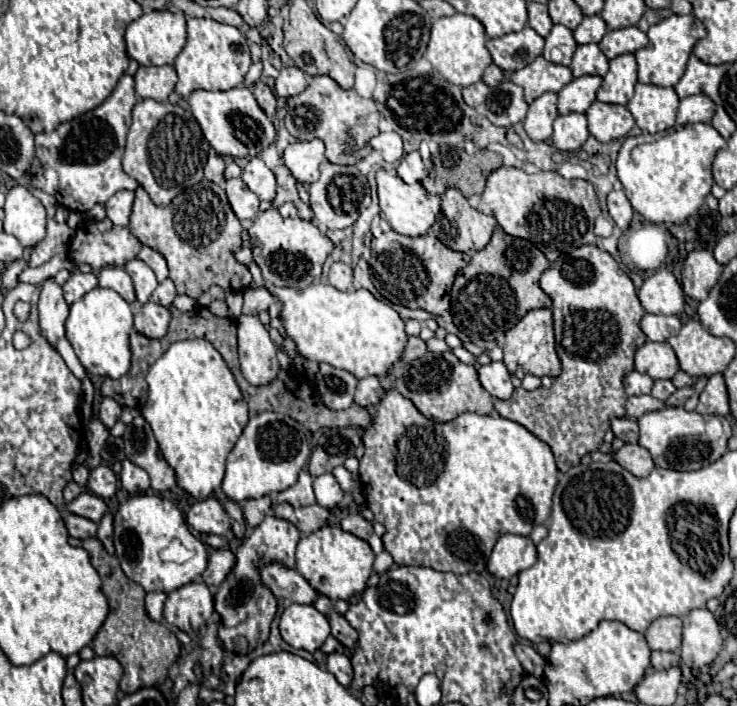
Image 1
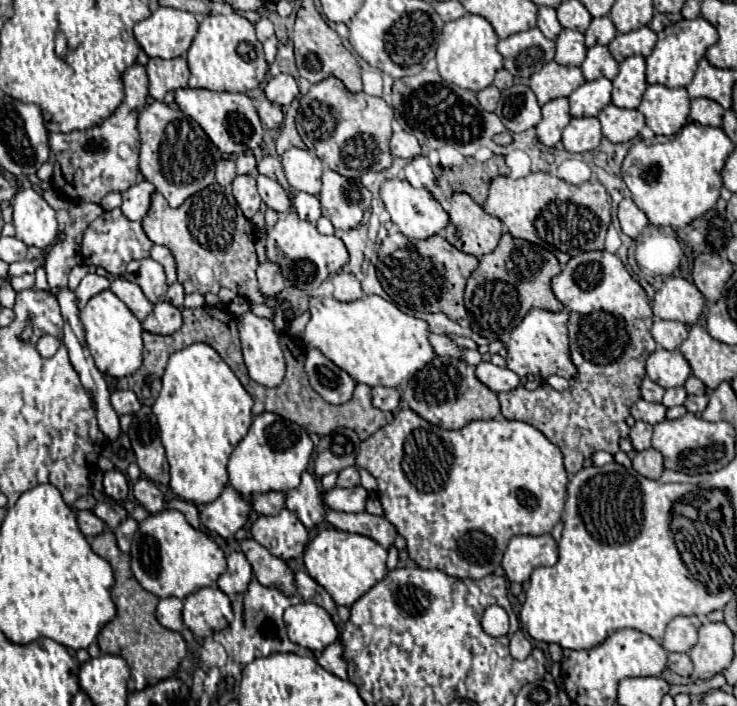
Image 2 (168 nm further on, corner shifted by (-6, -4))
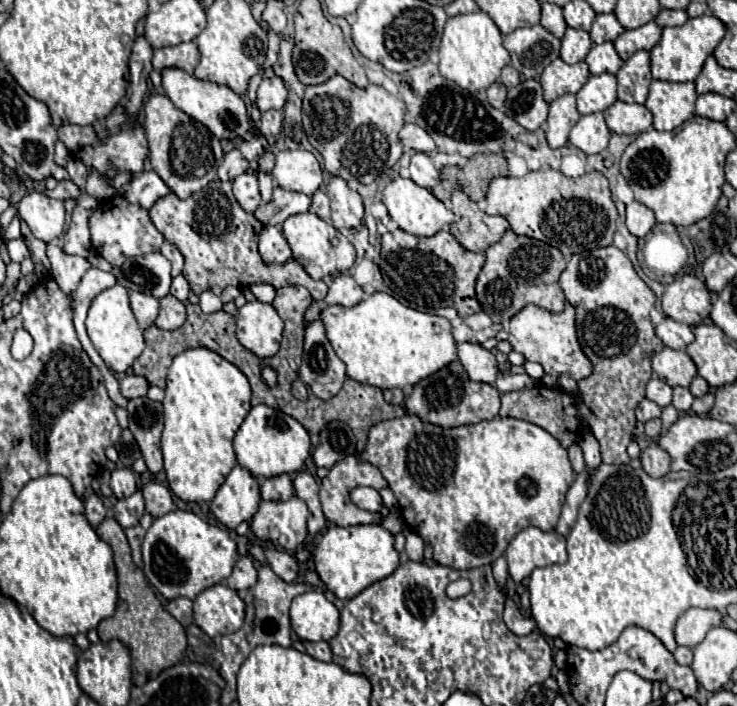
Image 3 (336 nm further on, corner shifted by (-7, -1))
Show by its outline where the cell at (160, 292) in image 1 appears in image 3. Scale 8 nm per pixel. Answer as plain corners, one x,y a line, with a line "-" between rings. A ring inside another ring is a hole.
183,275
175,277
173,283
171,283
171,295
177,297
179,301
187,303
187,293
189,293
189,285
187,285
187,279

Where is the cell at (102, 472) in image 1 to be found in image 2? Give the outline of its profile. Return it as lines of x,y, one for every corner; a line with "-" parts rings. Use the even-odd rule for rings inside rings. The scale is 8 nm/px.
110,470
104,474
104,490
108,496
112,496
114,500
128,500
130,496
130,486
128,486
128,478
124,472
120,470

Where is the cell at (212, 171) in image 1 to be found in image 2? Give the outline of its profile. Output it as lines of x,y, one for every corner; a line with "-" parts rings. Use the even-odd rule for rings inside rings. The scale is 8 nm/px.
232,158
220,160
216,166
216,180
220,186
230,186
236,178
236,162

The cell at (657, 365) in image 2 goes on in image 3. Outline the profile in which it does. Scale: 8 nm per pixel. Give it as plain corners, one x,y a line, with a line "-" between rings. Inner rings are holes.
663,347
659,353
655,353
651,357
651,365
655,375
671,387
689,387
697,375
693,359
685,351
675,351
669,347

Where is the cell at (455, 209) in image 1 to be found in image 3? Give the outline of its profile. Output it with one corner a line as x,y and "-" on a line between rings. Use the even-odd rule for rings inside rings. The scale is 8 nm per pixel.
459,189
451,195
451,209
457,215
457,221
451,225
451,235
467,251
485,251
509,229
503,217
487,215

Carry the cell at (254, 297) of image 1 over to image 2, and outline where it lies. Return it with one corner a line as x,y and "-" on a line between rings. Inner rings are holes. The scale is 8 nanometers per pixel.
260,262
258,264
258,282
260,282
260,290
262,294
266,296
276,296
282,288
286,288
286,280
282,276
282,270
280,270
280,264
276,262

